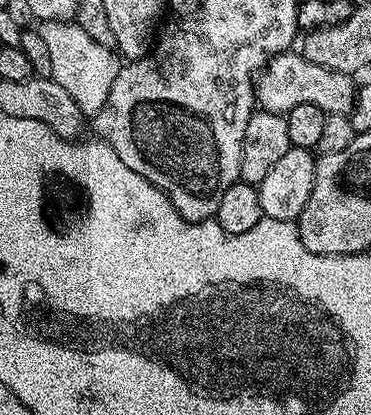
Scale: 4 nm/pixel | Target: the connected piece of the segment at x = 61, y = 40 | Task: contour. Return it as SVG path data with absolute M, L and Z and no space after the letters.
M75 21L70 22L42 22L39 23L43 42L50 52L52 72L50 77L70 96L74 96L74 104L86 116L94 116L100 109L108 105L110 90L114 88L114 80L118 76L122 62L117 51L110 46L98 44L98 40L82 32L82 28Z

